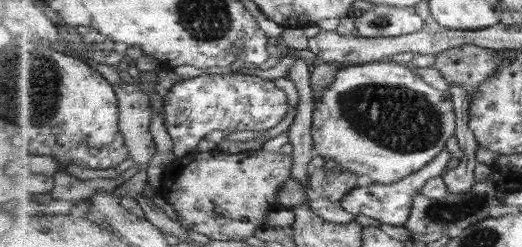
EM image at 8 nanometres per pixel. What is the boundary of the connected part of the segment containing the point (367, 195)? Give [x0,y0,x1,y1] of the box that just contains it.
[340,148,453,226]

